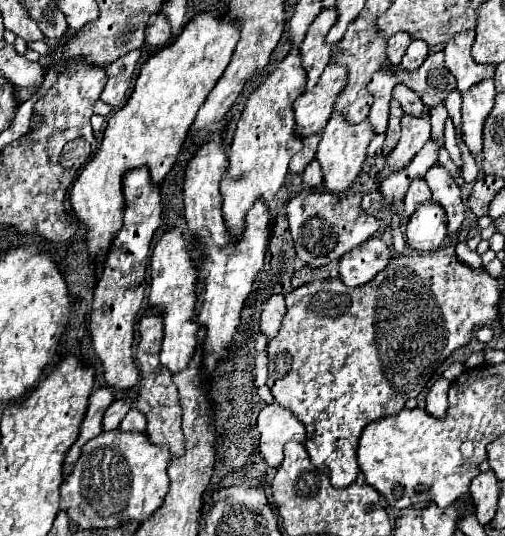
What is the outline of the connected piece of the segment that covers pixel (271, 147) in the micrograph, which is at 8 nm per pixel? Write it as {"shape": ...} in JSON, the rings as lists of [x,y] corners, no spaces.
{"shape":[[[291,50],[285,60],[275,68],[275,72],[249,96],[243,114],[237,122],[237,130],[231,142],[231,150],[229,150],[229,168],[227,174],[221,182],[221,194],[223,194],[223,216],[229,228],[231,236],[237,236],[243,232],[245,226],[245,214],[251,210],[251,206],[255,204],[257,198],[269,202],[281,188],[281,184],[285,182],[287,176],[287,168],[289,168],[289,160],[293,154],[297,154],[303,146],[301,138],[295,138],[295,114],[293,114],[293,102],[295,98],[299,98],[303,94],[303,86],[307,84],[307,72],[303,70],[301,62],[299,62],[299,50]]]}

